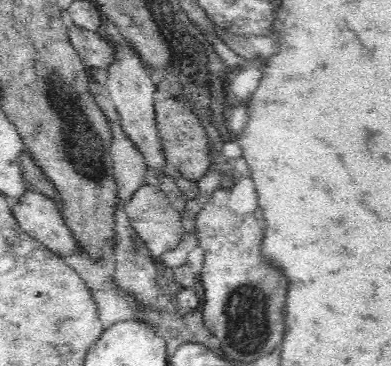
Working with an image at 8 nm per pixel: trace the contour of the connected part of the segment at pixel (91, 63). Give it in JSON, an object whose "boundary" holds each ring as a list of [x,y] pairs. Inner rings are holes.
{"boundary":[[[74,23],[69,24],[68,28],[70,41],[81,55],[86,67],[107,71],[116,60],[113,46],[100,38],[96,32],[83,30]]]}

